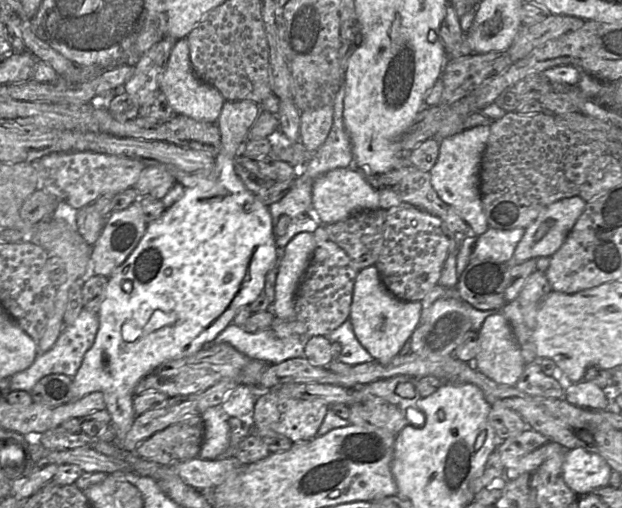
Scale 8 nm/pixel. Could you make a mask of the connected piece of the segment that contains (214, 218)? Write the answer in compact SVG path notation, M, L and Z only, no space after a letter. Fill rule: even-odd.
M251 100L225 101L221 113L217 120L217 126L221 135L221 147L215 157L215 167L212 174L199 181L191 188L186 188L184 194L155 221L147 224L146 231L138 245L131 252L129 257L118 266L108 277L105 298L98 312L100 317L100 327L92 347L86 352L82 364L73 381L73 400L78 401L92 392L102 392L105 399L106 408L111 416L111 424L116 433L116 440L121 440L131 429L136 418L133 409L134 388L139 380L150 370L163 362L190 356L202 349L203 345L215 339L232 321L237 311L250 305L263 292L265 276L273 266L276 259L275 235L272 229L272 218L269 207L260 201L256 195L249 191L235 172L234 160L247 141L247 135L258 115L261 112L260 105Z

